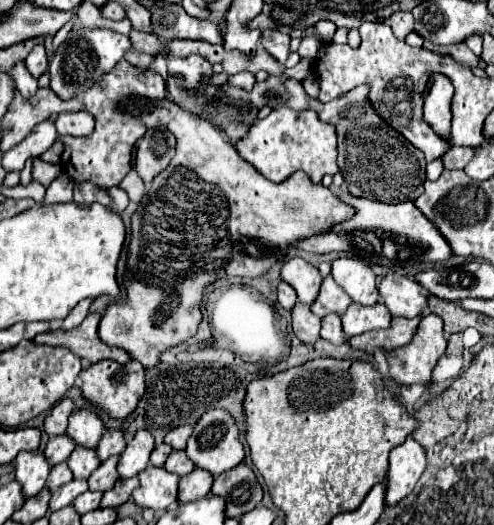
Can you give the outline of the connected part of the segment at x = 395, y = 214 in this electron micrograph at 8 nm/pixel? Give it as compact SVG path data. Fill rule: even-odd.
M335 191L335 195L355 209L353 217L333 225L327 233L317 233L297 241L295 247L311 253L343 251L359 257L365 263L379 263L385 267L405 267L405 265L421 265L421 263L435 263L435 261L445 263L451 257L445 239L441 239L437 229L433 229L433 223L423 219L421 211L415 207L413 201L406 201L399 205L385 205L379 201L353 197L347 191Z

